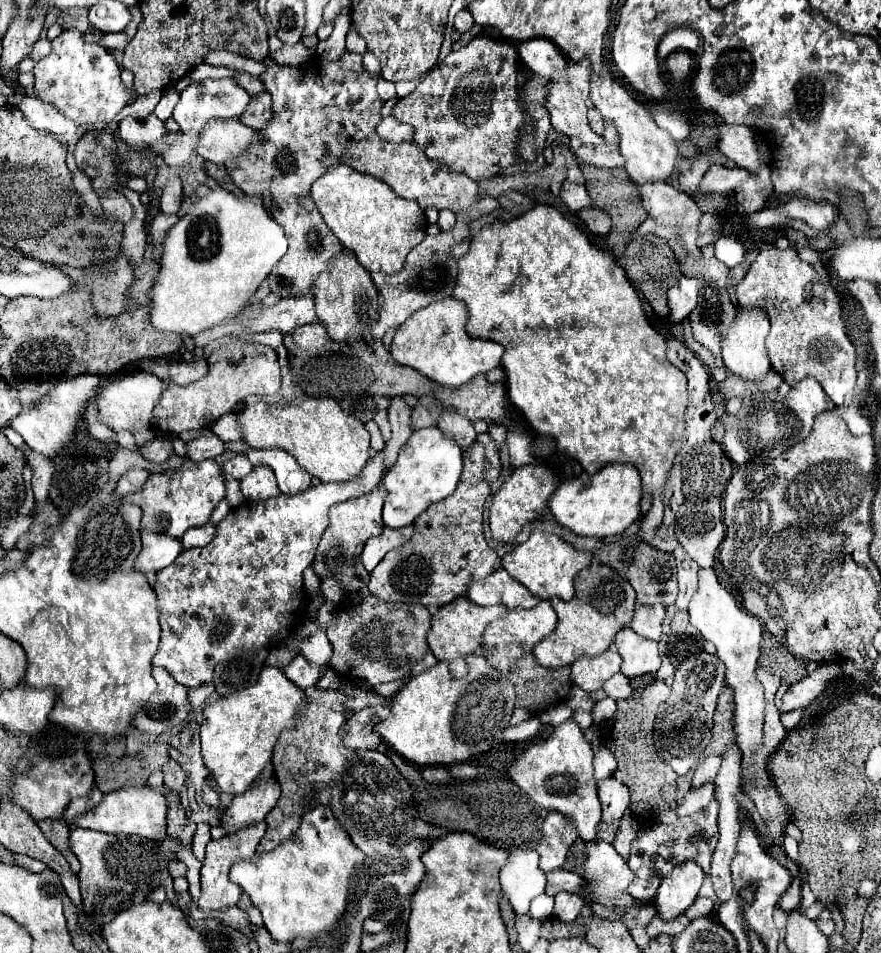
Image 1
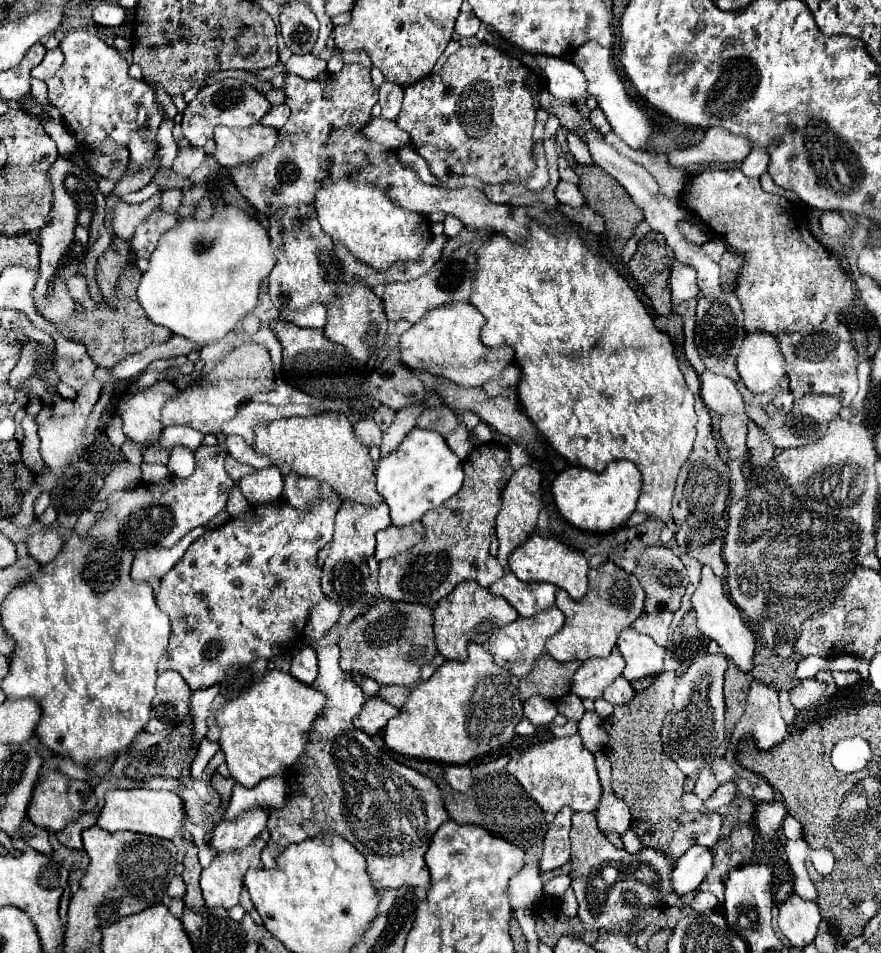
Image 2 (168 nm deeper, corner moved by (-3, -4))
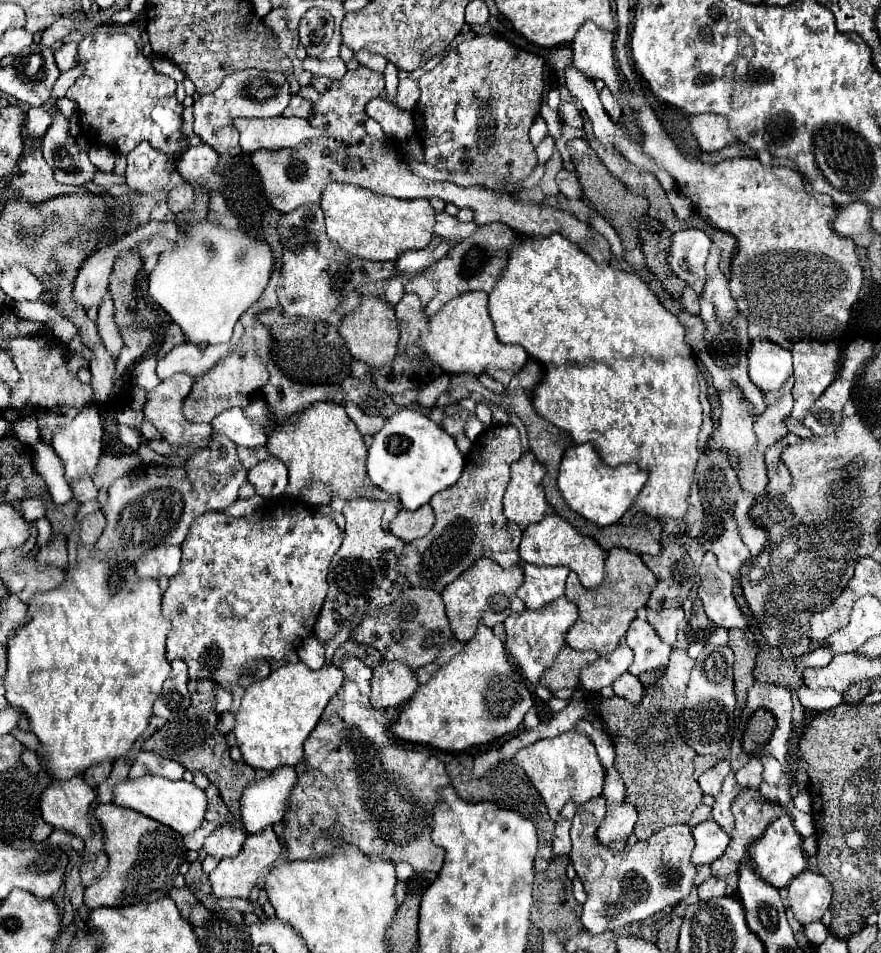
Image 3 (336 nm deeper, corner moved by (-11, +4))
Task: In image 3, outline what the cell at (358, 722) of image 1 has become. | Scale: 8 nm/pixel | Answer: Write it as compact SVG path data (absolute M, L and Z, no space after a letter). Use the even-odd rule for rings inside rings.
M380 662L372 676L370 702L374 708L402 706L418 688L416 674L402 662Z

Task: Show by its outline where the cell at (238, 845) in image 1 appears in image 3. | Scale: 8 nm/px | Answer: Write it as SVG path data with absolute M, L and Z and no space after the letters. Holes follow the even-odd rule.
M268 826L264 832L258 834L250 834L248 842L244 842L242 850L238 856L234 858L224 858L220 860L220 864L214 868L214 872L210 874L210 882L212 882L212 892L218 898L248 898L252 888L256 886L260 874L264 870L270 870L274 860L280 856L282 852L282 844L278 840L278 836L274 834L274 830Z

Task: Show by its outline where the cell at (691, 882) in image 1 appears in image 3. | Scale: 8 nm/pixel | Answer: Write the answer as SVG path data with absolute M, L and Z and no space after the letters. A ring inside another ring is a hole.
M706 820L700 822L692 828L694 840L696 840L696 848L692 852L692 862L696 862L696 866L702 864L712 864L716 858L720 858L730 842L730 836L714 822L714 820Z

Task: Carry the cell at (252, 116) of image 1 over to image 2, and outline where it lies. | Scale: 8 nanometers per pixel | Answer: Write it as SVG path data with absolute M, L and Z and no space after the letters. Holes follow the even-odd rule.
M286 104L272 106L272 110L268 110L268 114L264 114L264 118L260 120L260 124L262 124L262 126L272 126L272 128L280 130L280 128L286 124L288 116L290 116L290 110L288 110Z

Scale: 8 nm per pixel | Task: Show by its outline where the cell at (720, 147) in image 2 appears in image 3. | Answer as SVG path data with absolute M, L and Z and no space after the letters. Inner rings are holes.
M692 114L688 116L688 124L704 152L716 152L738 140L730 132L726 118L718 114Z

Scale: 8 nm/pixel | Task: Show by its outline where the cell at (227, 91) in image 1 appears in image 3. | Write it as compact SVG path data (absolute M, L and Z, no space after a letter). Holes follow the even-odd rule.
M238 70L224 78L222 86L206 96L200 96L194 102L194 132L196 136L212 146L218 154L226 154L228 150L238 146L238 134L232 126L234 118L272 118L282 116L284 108L292 98L290 84L282 72L266 72L266 70Z

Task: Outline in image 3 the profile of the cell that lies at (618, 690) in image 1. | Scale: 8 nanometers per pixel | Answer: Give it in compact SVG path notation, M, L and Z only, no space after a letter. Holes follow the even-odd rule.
M622 674L614 684L612 684L612 688L614 688L614 694L618 696L618 698L624 698L624 700L628 700L628 702L632 702L632 704L638 704L640 700L642 700L642 694L644 694L644 688L642 688L642 684L640 684L640 680L636 678L636 676L632 676L632 674Z

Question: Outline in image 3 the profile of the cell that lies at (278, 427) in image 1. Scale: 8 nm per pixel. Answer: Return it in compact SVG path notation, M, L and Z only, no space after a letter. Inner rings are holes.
M318 402L304 410L296 420L276 424L268 434L268 452L278 460L286 462L288 468L288 488L286 494L298 498L302 488L312 482L326 484L332 492L332 498L370 498L370 500L388 500L388 496L372 486L366 474L366 446L356 424L348 418L344 406L334 402Z

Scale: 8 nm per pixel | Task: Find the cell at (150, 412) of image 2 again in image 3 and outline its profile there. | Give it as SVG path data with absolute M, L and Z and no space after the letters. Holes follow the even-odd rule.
M176 374L174 378L160 382L154 390L148 392L148 400L144 404L144 416L156 426L156 430L164 436L166 442L176 444L176 446L190 444L190 452L196 452L196 448L200 448L200 444L210 438L212 426L210 424L188 422L184 418L184 414L182 414L182 402L184 402L186 394L190 392L190 388L192 388L192 378L188 374Z

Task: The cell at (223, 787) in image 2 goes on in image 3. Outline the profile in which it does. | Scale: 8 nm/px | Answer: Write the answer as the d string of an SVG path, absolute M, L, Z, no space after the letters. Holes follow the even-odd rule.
M190 680L188 690L192 694L192 706L186 710L186 714L182 718L170 720L160 730L156 730L144 742L144 750L154 750L154 752L160 752L160 754L166 754L172 760L180 762L190 772L196 772L196 770L204 772L208 776L208 780L218 788L228 810L238 820L240 818L240 796L242 796L244 788L248 788L250 782L268 776L270 772L252 770L248 764L234 762L230 758L230 748L226 744L226 736L220 734L220 730L216 728L218 718L220 718L220 714L214 710L216 684L212 680Z

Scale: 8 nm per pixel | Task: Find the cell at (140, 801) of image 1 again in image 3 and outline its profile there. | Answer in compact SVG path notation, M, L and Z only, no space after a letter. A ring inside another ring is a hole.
M142 776L136 780L120 782L114 788L114 804L142 812L142 814L170 826L178 834L186 836L186 834L194 832L196 828L200 828L200 824L204 822L206 794L194 782L168 780L168 778L160 778L160 776Z

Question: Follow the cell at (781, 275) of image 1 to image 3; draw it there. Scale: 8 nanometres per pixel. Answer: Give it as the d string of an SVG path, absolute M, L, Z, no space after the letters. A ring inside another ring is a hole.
M632 90L630 108L636 110L636 120L642 128L640 148L652 158L660 168L664 168L674 180L678 190L692 200L694 210L708 218L712 226L732 234L736 238L736 252L732 258L732 274L730 274L730 292L736 300L738 310L748 320L748 336L766 338L782 348L786 348L786 340L792 342L794 356L794 378L796 384L792 388L794 408L790 418L800 422L804 414L812 408L814 400L836 380L840 372L840 336L846 332L850 312L854 302L858 300L858 292L862 288L862 266L856 258L854 240L844 238L832 230L832 222L838 214L836 208L828 208L818 204L804 188L802 176L792 168L770 168L762 166L758 158L732 158L720 164L704 164L700 160L686 160L680 150L674 146L670 136L662 130L656 114L644 96Z

